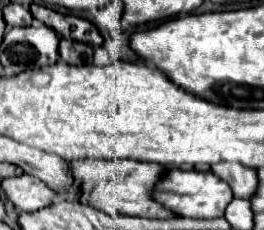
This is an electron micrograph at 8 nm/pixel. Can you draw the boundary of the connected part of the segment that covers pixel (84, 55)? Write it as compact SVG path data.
M60 38L58 52L60 52L60 60L74 66L92 64L92 58L94 58L94 50L90 44L82 44L76 40L66 40L66 38Z

